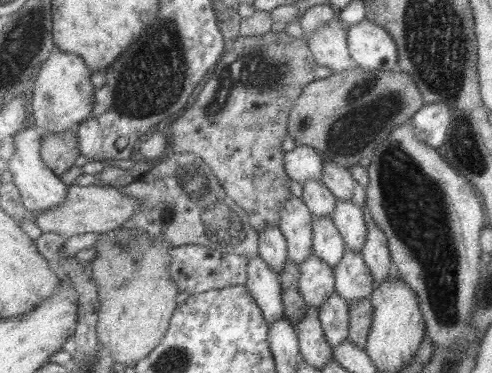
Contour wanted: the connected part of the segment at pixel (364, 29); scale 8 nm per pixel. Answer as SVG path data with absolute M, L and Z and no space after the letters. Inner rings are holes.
M364 19L351 25L347 32L348 50L353 65L370 72L396 70L398 49L385 28Z

